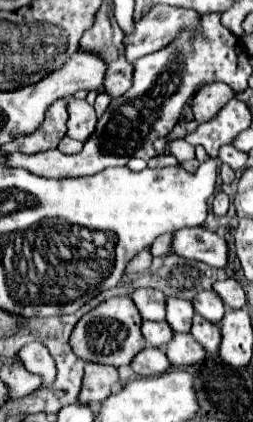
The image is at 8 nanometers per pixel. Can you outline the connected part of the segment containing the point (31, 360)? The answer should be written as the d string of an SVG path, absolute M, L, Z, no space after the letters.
M32 342L32 344L26 344L20 352L20 362L24 364L24 368L36 376L42 378L42 384L38 390L42 388L48 388L52 386L54 378L56 378L56 364L52 360L52 356L48 354L46 346L40 344L40 342Z

